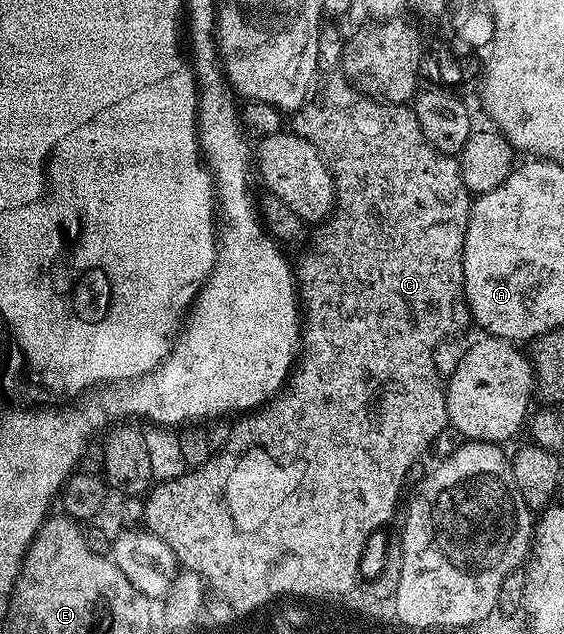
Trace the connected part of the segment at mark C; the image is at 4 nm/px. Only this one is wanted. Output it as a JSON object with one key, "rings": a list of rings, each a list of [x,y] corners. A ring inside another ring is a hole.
{"rings":[[[324,26],[319,32],[319,70],[323,79],[323,88],[316,90],[314,94],[308,98],[307,102],[294,112],[293,119],[295,119],[295,126],[293,131],[296,135],[305,138],[319,151],[322,159],[327,164],[328,173],[335,183],[335,205],[333,214],[318,228],[319,239],[315,239],[311,243],[311,248],[304,253],[299,259],[299,264],[294,264],[293,270],[295,272],[295,281],[297,284],[297,298],[301,304],[301,354],[297,359],[297,366],[294,368],[293,374],[288,378],[284,388],[273,399],[268,399],[262,407],[258,408],[254,413],[244,414],[235,423],[235,428],[227,435],[227,440],[223,443],[223,448],[216,450],[214,455],[201,464],[199,467],[192,467],[187,469],[183,475],[178,476],[173,480],[165,480],[167,487],[159,488],[152,496],[151,505],[148,507],[148,519],[151,522],[151,527],[159,533],[161,541],[165,541],[165,545],[169,545],[169,549],[175,555],[176,560],[186,570],[192,571],[194,575],[200,575],[204,584],[208,588],[211,587],[228,603],[232,612],[241,612],[243,609],[253,607],[256,603],[261,603],[267,599],[268,596],[275,595],[276,592],[281,591],[300,591],[300,592],[336,592],[343,591],[344,588],[351,587],[352,580],[359,575],[359,566],[361,565],[362,549],[365,543],[369,540],[374,531],[382,531],[388,525],[387,522],[396,518],[396,512],[399,502],[395,499],[395,495],[400,489],[399,482],[403,478],[403,472],[414,468],[416,462],[427,450],[431,447],[431,442],[442,433],[443,430],[448,430],[449,424],[447,421],[447,393],[445,390],[445,383],[441,376],[437,373],[437,369],[433,365],[433,353],[435,347],[441,340],[447,338],[449,335],[462,332],[466,323],[469,323],[469,312],[467,310],[467,298],[463,292],[463,246],[465,245],[465,233],[467,232],[467,222],[469,221],[469,213],[471,212],[471,204],[473,202],[472,192],[468,191],[465,181],[461,177],[461,169],[459,168],[459,160],[454,155],[443,155],[437,149],[424,146],[422,139],[419,137],[419,128],[415,125],[415,119],[411,115],[407,115],[406,111],[398,111],[395,108],[377,107],[374,103],[365,103],[362,99],[358,99],[351,91],[344,87],[345,78],[337,77],[337,71],[341,67],[340,60],[342,60],[342,49],[345,46],[344,40],[339,40],[339,31],[335,27]]]}

